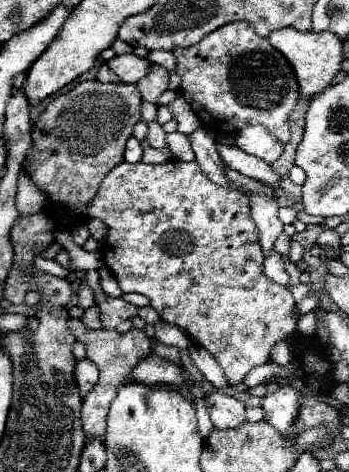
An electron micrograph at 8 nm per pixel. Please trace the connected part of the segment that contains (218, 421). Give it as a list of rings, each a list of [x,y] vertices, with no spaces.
[[[213,392],[205,396],[205,406],[211,416],[211,422],[217,430],[227,430],[227,428],[237,428],[245,422],[245,406],[237,398],[223,394],[223,392]]]

